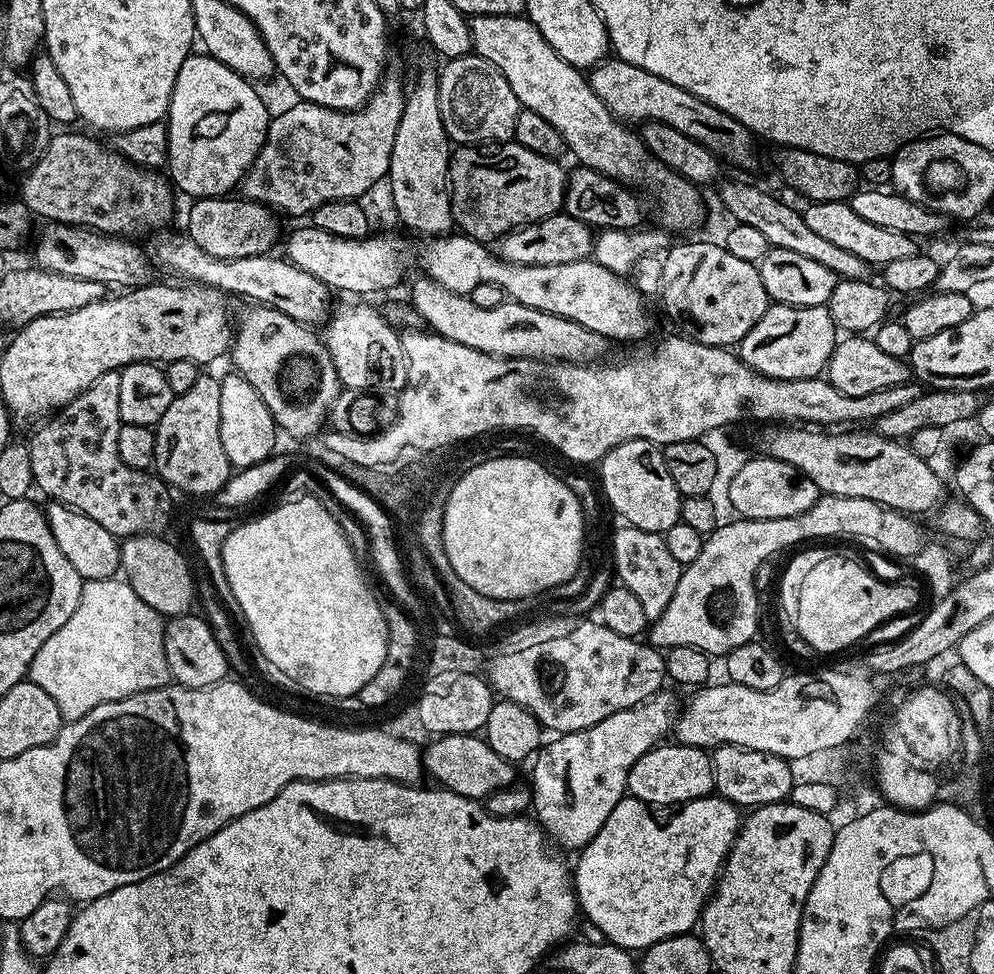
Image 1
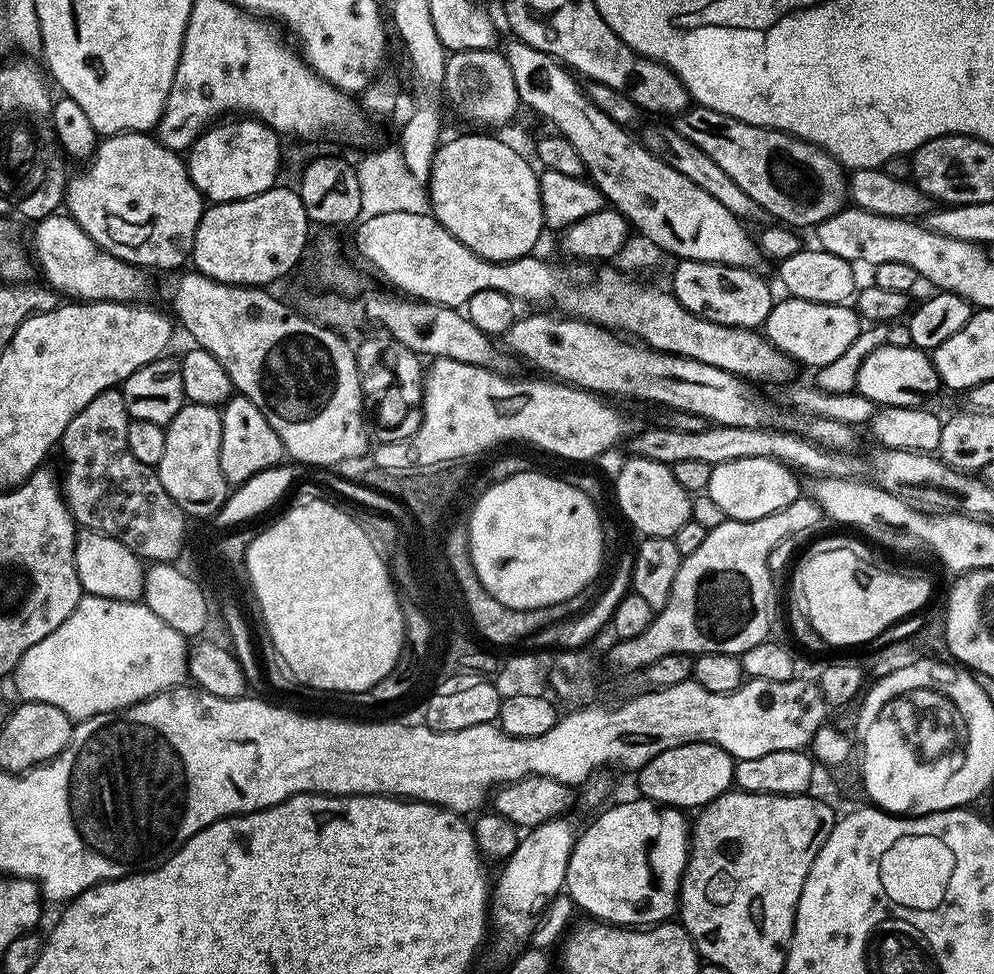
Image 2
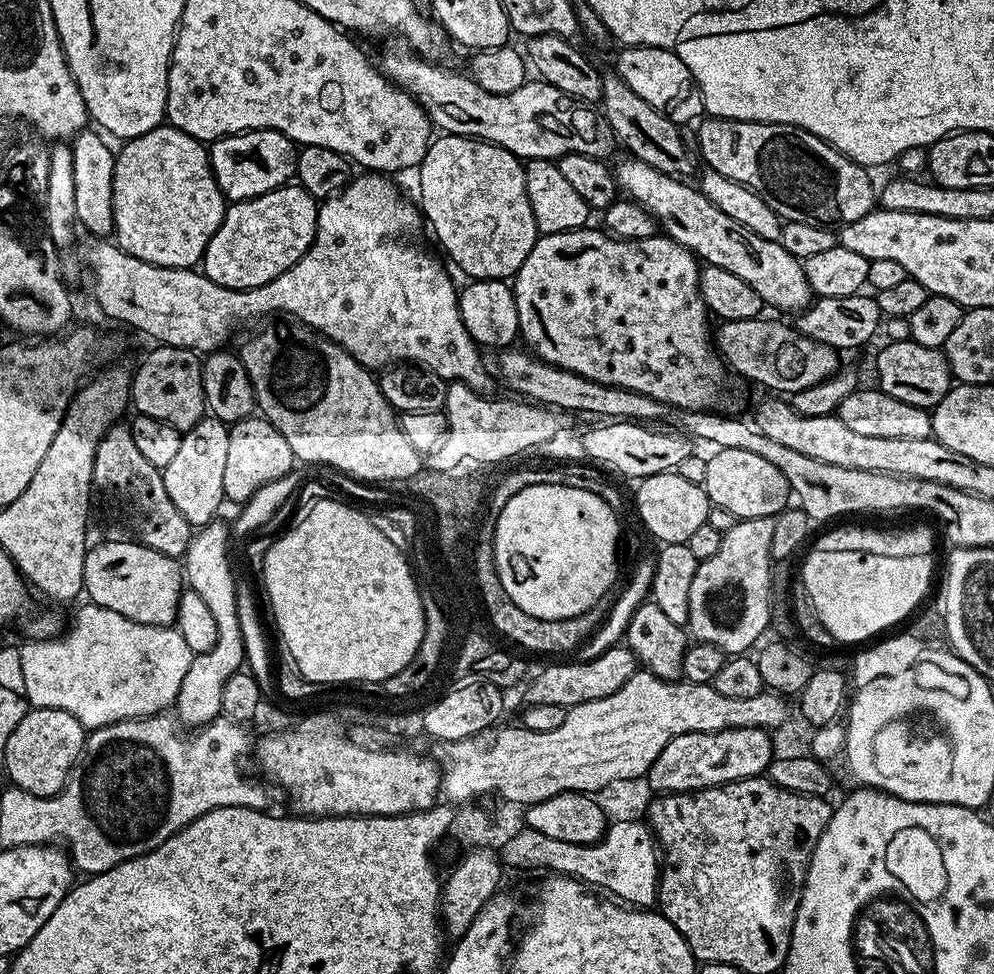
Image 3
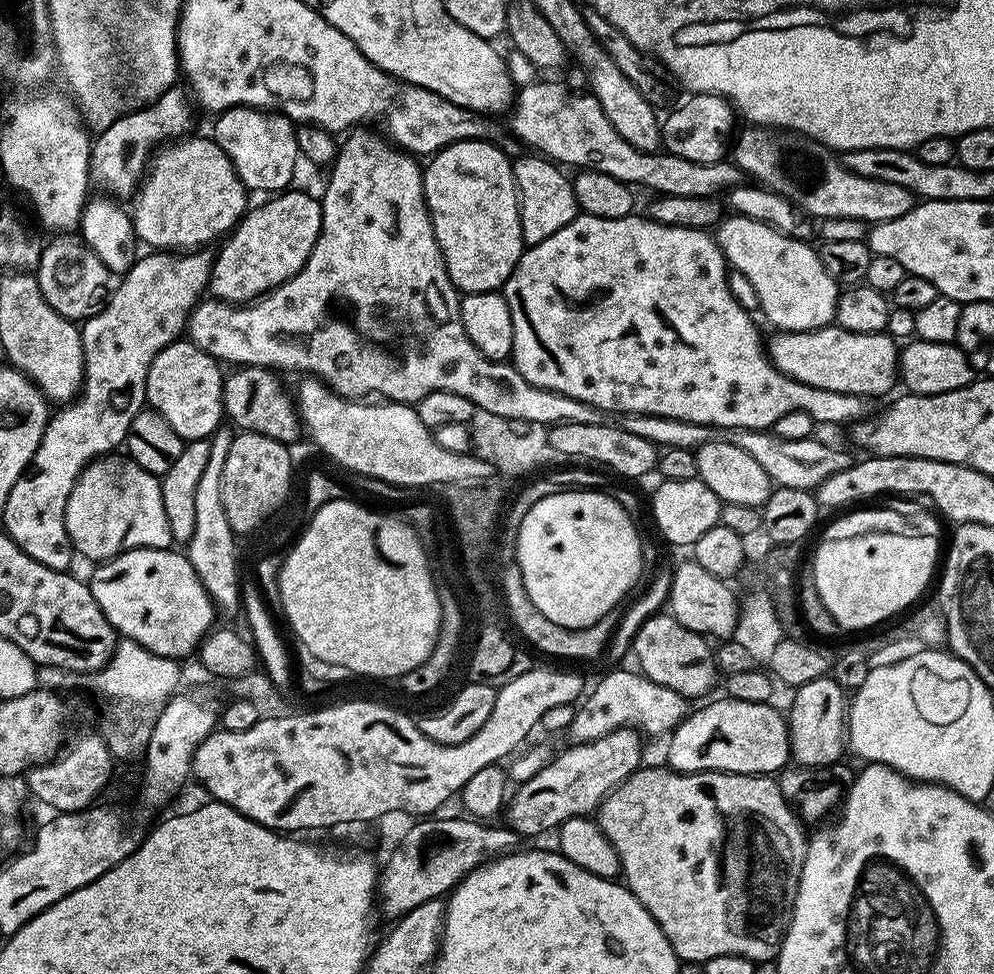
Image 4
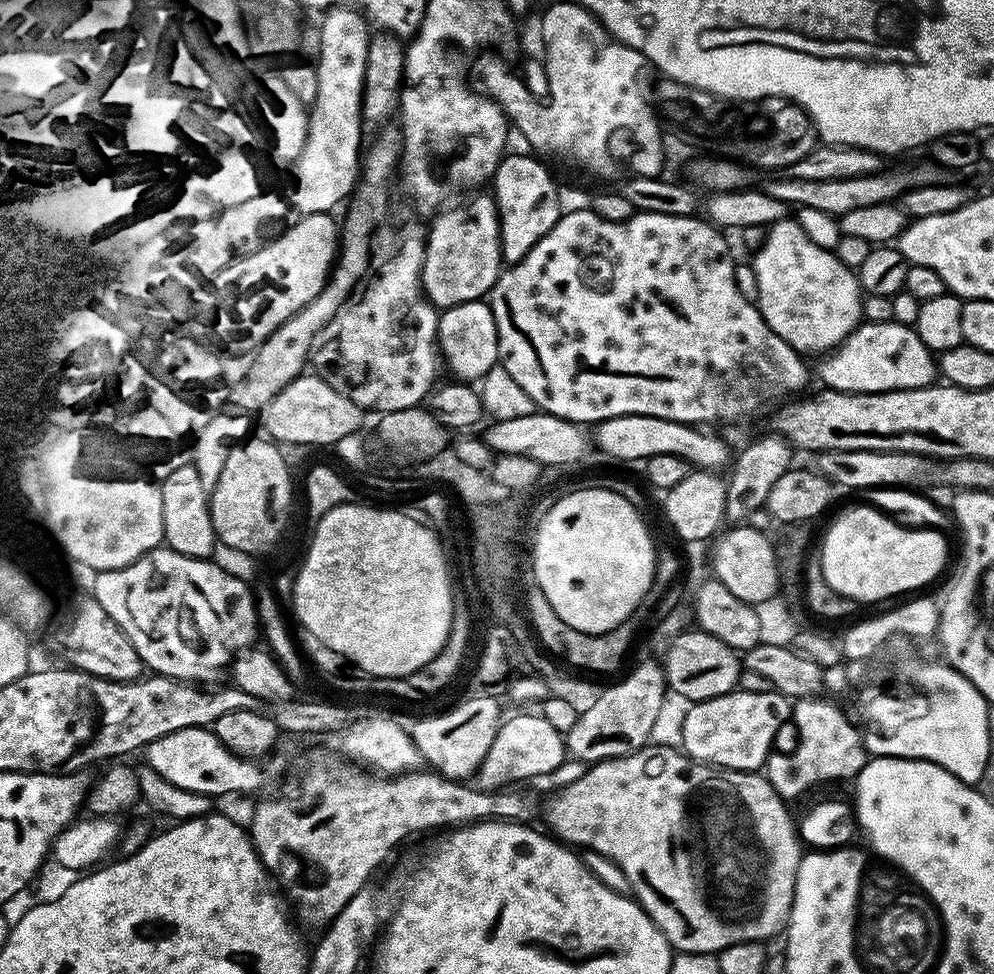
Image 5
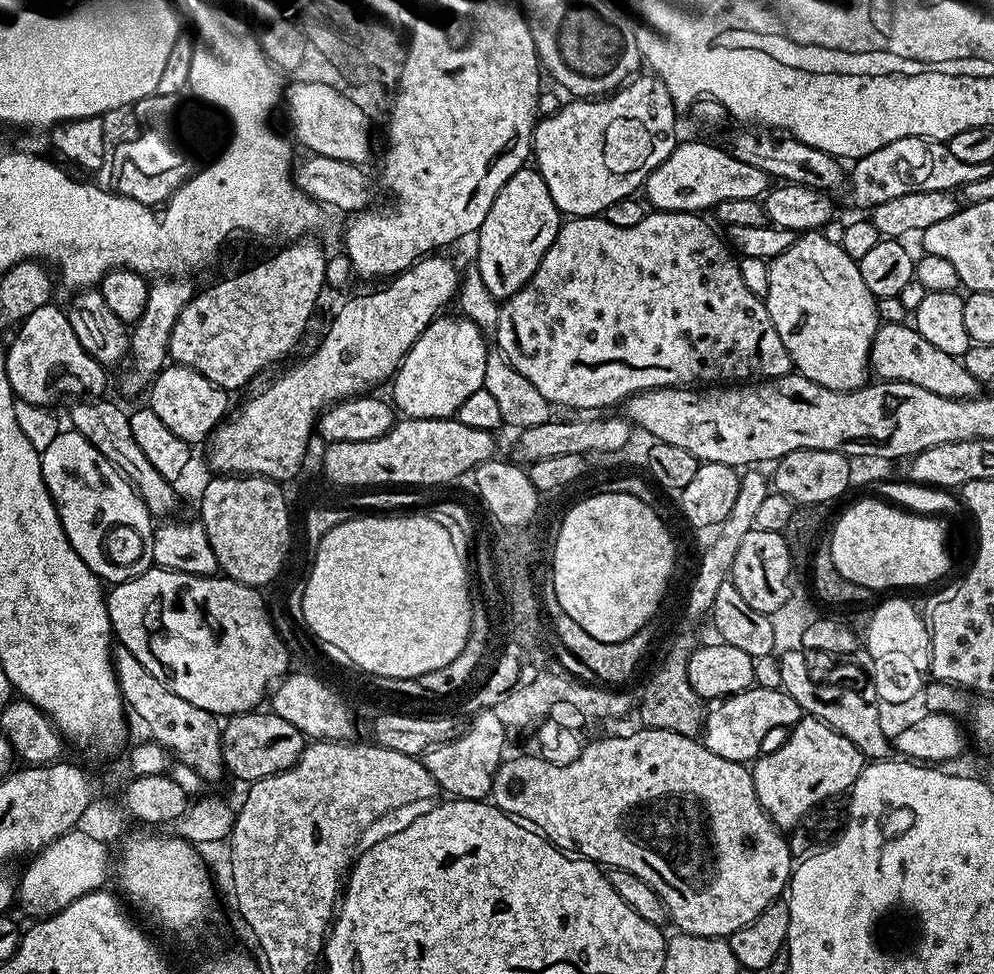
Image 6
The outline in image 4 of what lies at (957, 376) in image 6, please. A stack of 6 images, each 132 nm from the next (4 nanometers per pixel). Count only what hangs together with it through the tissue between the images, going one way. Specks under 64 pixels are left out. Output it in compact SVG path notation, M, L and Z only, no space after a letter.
M839 326L816 328L813 332L781 332L768 336L766 347L772 365L782 374L822 390L854 394L865 398L884 396L900 374L900 348L887 331L854 334Z

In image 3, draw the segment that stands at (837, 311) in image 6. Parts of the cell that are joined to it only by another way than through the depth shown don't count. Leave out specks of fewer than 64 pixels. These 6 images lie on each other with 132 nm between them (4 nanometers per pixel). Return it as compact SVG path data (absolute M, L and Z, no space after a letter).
M625 155L623 159L614 164L619 191L627 199L637 200L643 208L646 208L655 218L661 233L668 235L674 242L686 246L691 250L692 255L703 261L705 265L730 270L730 274L738 274L738 278L742 278L746 286L754 286L754 290L763 298L769 309L781 308L784 312L796 314L812 303L814 293L810 282L806 282L803 263L796 260L794 254L787 252L779 240L767 241L766 238L752 233L746 226L740 225L729 215L718 210L718 207L712 205L700 192L699 187L692 185L691 188L683 179L662 174L654 170L654 166L646 166L646 162L642 162L637 156Z

